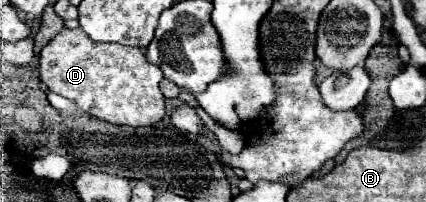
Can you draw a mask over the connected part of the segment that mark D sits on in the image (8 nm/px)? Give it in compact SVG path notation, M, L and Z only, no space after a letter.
M63 28L39 54L41 58L41 80L53 90L55 94L61 94L67 100L73 100L83 112L119 126L153 126L165 118L165 100L159 90L159 82L163 80L161 68L157 64L147 62L141 48L129 48L121 44L103 44L91 40L81 28L69 30Z

